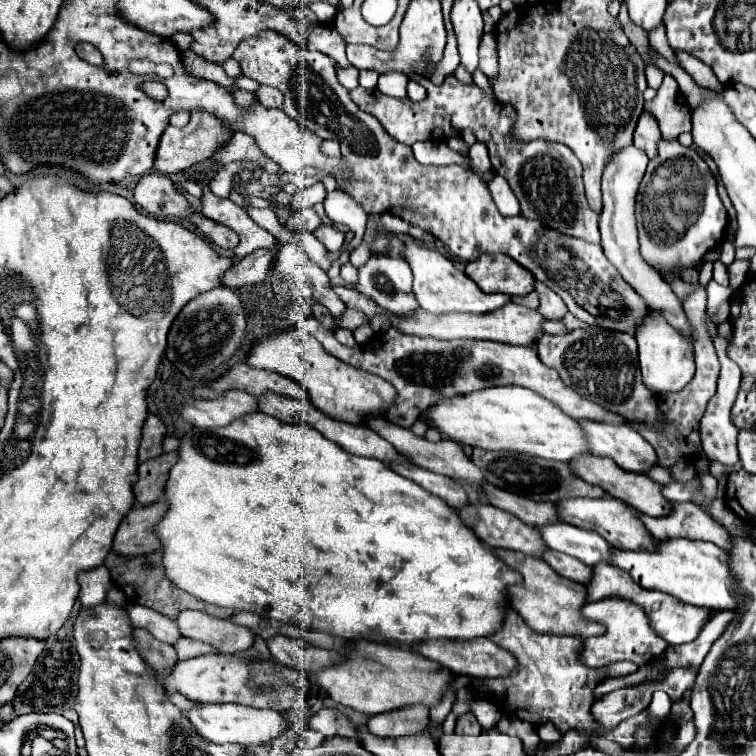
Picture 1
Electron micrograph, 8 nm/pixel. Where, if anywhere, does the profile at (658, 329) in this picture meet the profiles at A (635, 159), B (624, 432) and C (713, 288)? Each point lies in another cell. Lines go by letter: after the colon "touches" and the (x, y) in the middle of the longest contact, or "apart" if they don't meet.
A: touches (674, 328)
B: apart
C: apart

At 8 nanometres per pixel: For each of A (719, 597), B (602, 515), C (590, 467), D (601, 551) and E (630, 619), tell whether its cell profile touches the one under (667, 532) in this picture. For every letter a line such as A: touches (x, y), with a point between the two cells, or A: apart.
A: touches (693, 539)
B: touches (644, 526)
C: touches (657, 516)
D: apart
E: apart

